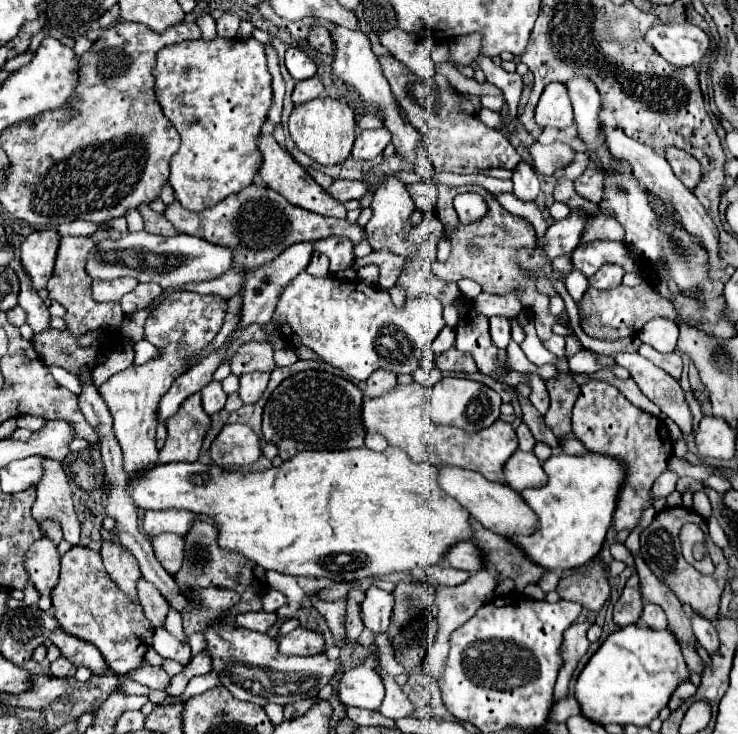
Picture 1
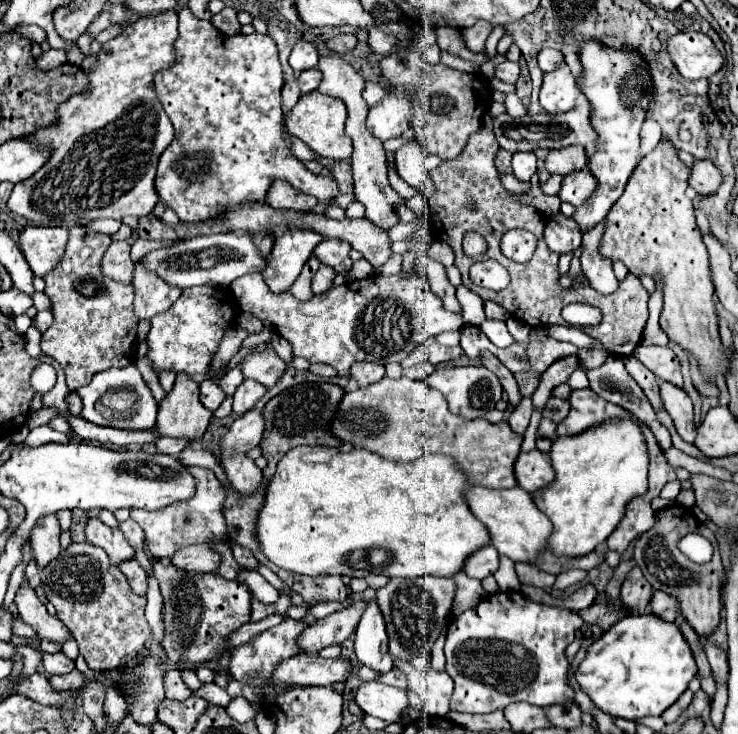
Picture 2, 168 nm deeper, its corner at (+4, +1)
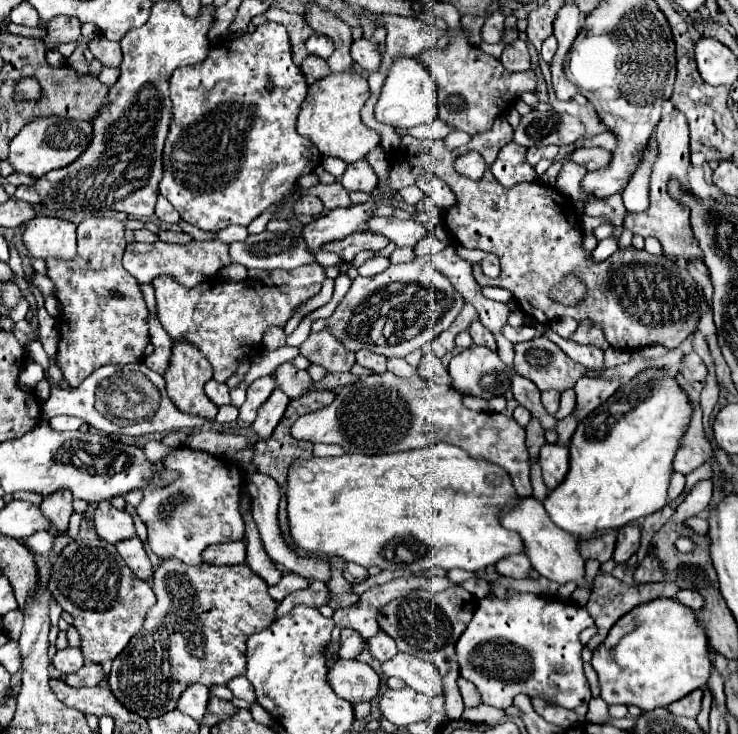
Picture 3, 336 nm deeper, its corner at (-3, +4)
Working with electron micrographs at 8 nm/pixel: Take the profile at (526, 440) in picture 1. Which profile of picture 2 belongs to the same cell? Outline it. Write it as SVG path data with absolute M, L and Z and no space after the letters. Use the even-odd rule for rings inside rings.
M523 398L521 404L517 406L517 410L509 416L509 424L515 434L519 434L519 436L525 434L530 423L531 412L533 412L532 398Z

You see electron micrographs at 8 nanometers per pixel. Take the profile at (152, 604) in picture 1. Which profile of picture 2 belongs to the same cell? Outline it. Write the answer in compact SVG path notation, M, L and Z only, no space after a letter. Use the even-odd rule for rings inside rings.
M127 560L125 564L121 564L119 568L125 576L127 576L127 582L131 586L131 590L139 596L145 596L147 594L147 576L143 572L143 568L137 564L137 560Z

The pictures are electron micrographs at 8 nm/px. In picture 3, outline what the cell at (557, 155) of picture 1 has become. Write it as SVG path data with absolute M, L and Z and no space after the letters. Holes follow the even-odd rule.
M580 147L572 153L572 161L586 167L588 171L606 167L610 163L610 159L612 159L612 153L606 149L600 149L600 147Z

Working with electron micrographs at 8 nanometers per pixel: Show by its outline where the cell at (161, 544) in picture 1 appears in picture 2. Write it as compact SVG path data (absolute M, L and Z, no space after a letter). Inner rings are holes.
M193 544L177 548L171 562L185 572L215 572L219 556L207 544L197 544L197 546Z

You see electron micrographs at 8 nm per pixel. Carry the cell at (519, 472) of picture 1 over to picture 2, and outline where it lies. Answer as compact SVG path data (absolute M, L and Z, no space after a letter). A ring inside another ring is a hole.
M539 450L521 452L519 458L515 460L515 478L517 486L521 486L527 492L535 492L547 486L553 480L549 454L543 454Z

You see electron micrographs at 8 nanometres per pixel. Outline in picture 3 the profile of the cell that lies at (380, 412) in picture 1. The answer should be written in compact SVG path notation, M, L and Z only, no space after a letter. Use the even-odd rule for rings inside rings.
M390 371L370 375L342 387L332 405L308 413L292 425L292 437L310 443L334 443L346 453L378 455L420 449L432 441L458 445L474 459L484 459L504 467L520 497L530 497L530 459L524 445L526 431L502 413L472 411L462 405L462 393L448 385L436 385L420 375L398 377Z

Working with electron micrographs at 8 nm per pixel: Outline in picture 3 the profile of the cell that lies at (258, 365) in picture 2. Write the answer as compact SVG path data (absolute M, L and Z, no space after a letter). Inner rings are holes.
M292 363L280 365L272 375L276 377L278 387L284 389L284 393L288 393L290 399L302 397L302 395L306 395L308 391L314 389L314 381L310 379L308 371L296 369Z

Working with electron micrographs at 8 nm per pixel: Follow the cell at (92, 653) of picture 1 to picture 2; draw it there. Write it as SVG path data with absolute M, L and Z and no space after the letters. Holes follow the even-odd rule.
M27 582L21 584L15 596L15 604L19 608L19 616L37 632L39 640L51 640L63 646L71 638L71 632L67 630L67 626L59 618L47 612L47 608L39 602L35 590Z

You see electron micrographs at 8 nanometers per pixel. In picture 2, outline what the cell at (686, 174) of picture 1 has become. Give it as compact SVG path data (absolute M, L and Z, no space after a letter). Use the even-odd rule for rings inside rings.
M697 160L689 166L689 186L697 194L713 194L721 184L721 174L709 160Z

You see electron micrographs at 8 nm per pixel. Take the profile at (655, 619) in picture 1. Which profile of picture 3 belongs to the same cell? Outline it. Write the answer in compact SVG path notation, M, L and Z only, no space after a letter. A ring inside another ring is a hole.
M682 589L682 591L676 595L676 599L680 599L680 603L684 603L686 607L690 607L690 609L694 609L694 611L702 609L702 605L704 605L704 597L702 597L700 593L692 591L692 589Z

